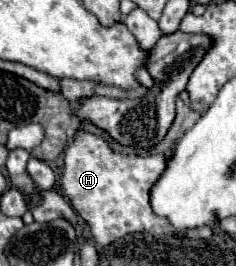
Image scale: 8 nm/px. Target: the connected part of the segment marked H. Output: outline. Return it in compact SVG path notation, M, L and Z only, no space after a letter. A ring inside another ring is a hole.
M77 132L77 134L75 134L71 146L69 146L67 152L65 152L65 170L63 170L63 178L61 178L61 188L63 188L65 196L71 200L71 206L75 208L75 212L89 224L91 234L93 234L93 240L95 240L97 244L101 244L101 248L107 248L107 246L111 244L111 240L119 240L119 238L129 236L129 234L133 234L133 232L143 232L143 230L149 230L149 228L153 228L153 226L167 226L167 220L165 220L165 218L159 218L157 214L153 214L153 210L151 210L151 206L149 206L149 190L151 190L151 186L155 184L155 180L161 176L161 172L165 170L169 156L171 156L171 154L167 154L167 156L125 156L125 154L115 154L115 152L111 152L111 148L107 146L107 142L105 142L103 138L97 138L97 136L93 136L93 134L85 134L85 132Z

